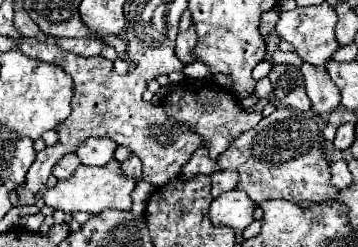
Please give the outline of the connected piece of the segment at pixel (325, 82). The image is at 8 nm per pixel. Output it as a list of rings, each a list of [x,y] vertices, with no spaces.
[[[302,64],[306,92],[316,114],[330,114],[340,106],[340,90],[320,66]]]

